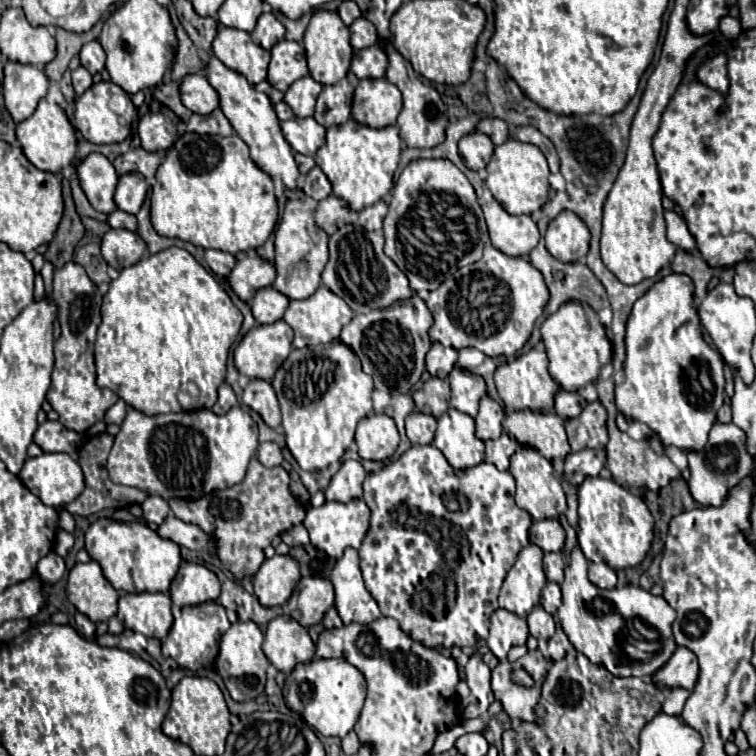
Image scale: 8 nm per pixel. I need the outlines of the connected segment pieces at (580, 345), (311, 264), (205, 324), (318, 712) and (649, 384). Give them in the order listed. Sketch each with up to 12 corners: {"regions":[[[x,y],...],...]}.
{"regions":[[[566,302],[542,328],[562,390],[594,382],[612,360],[598,314]],[[302,200],[276,226],[274,288],[304,300],[320,286],[328,234]],[[182,248],[110,282],[96,384],[212,408],[242,314]],[[346,660],[298,664],[286,706],[324,736],[356,724],[366,680]],[[690,276],[634,302],[616,406],[704,448],[724,402]]]}

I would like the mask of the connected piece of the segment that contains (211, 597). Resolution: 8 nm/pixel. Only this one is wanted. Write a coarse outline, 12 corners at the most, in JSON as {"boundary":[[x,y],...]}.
{"boundary":[[184,564],[170,586],[178,608],[214,602],[220,582],[202,564]]}

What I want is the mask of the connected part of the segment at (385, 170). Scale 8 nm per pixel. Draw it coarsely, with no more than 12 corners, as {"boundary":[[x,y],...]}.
{"boundary":[[398,126],[328,128],[316,164],[360,212],[394,186]]}

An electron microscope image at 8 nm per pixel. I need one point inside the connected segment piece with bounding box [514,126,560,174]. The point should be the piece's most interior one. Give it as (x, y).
(528, 134)

